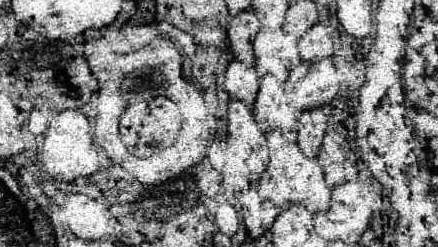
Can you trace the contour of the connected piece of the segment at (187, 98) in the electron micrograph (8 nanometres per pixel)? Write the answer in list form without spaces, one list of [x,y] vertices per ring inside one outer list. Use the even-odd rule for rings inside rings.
[[[93,37],[85,41],[85,59],[89,63],[91,73],[97,75],[99,87],[99,105],[95,113],[95,139],[105,149],[107,157],[121,165],[131,177],[153,183],[163,179],[169,173],[177,173],[191,165],[197,165],[199,159],[205,155],[205,139],[207,139],[207,107],[203,103],[201,91],[181,77],[181,55],[177,45],[167,37],[153,37],[147,45],[131,53],[115,53],[103,37]],[[143,97],[169,97],[177,103],[181,113],[179,135],[173,145],[165,149],[157,149],[149,157],[135,157],[131,155],[117,135],[117,115],[135,99]]]

